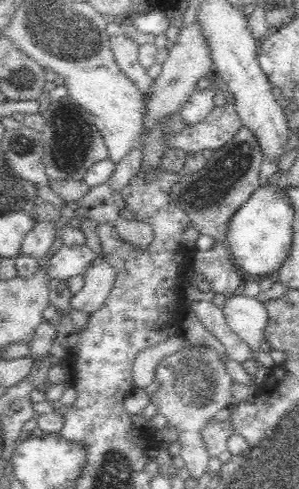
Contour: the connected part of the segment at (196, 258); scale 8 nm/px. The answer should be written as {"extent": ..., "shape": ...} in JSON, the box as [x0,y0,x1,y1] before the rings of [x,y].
{"extent":[191,240,244,298],"shape":[[[215,240],[210,250],[197,250],[191,258],[196,272],[202,273],[209,282],[211,290],[230,298],[242,291],[244,281],[233,265],[231,253],[223,242]]]}

